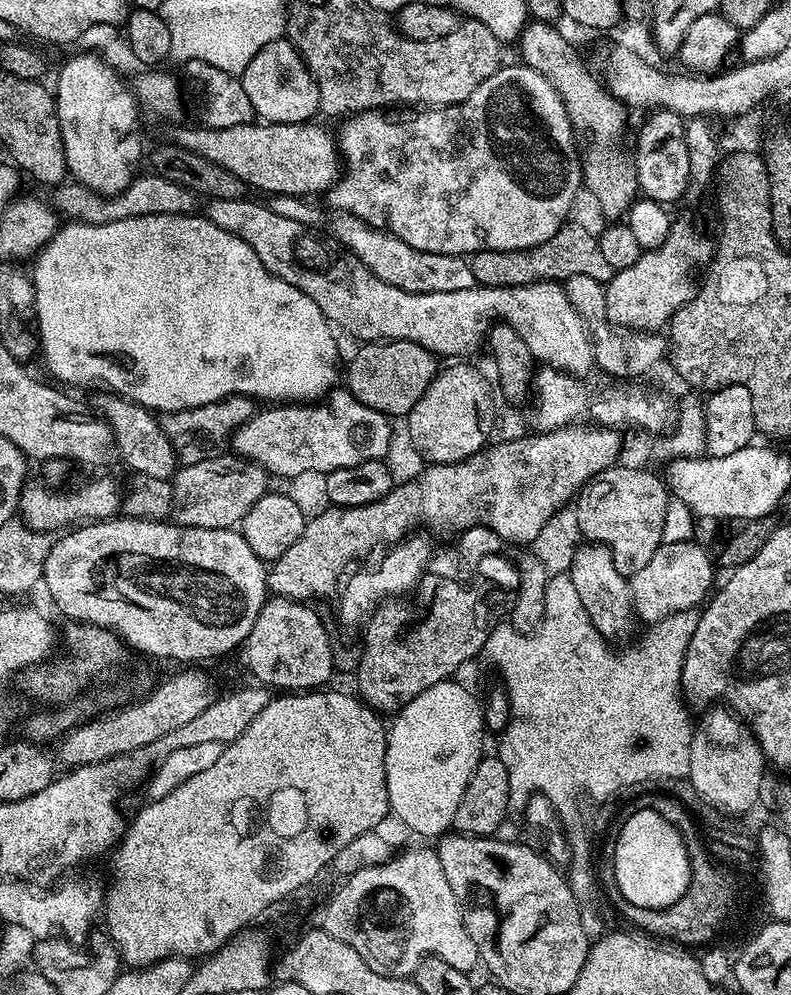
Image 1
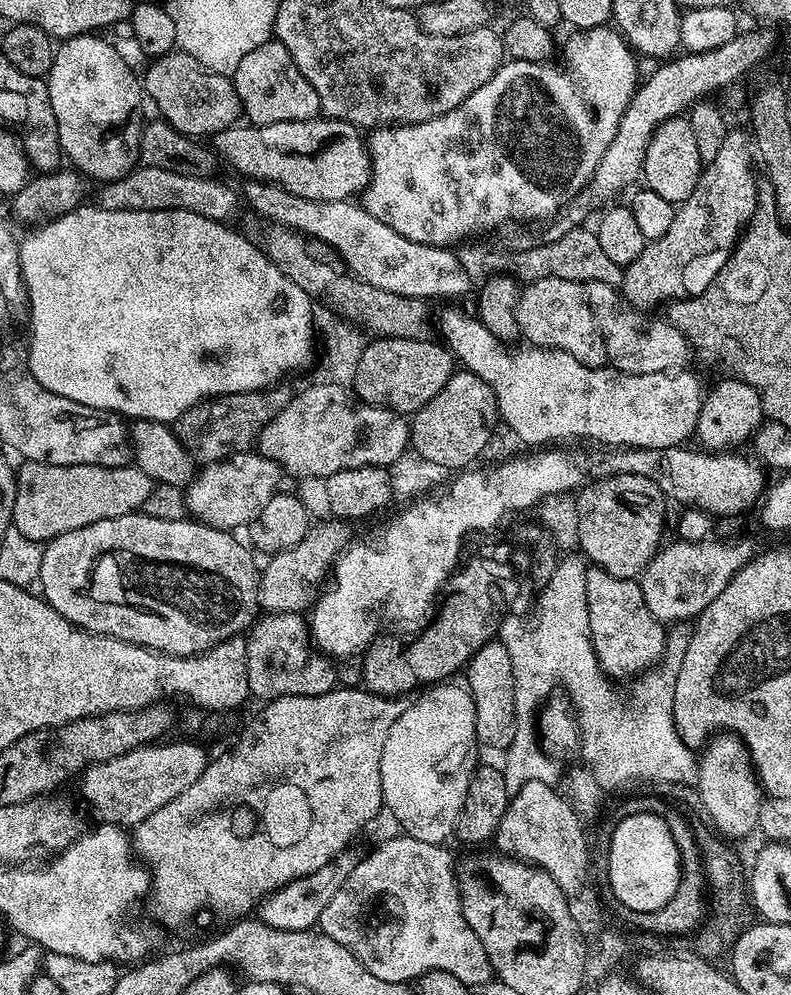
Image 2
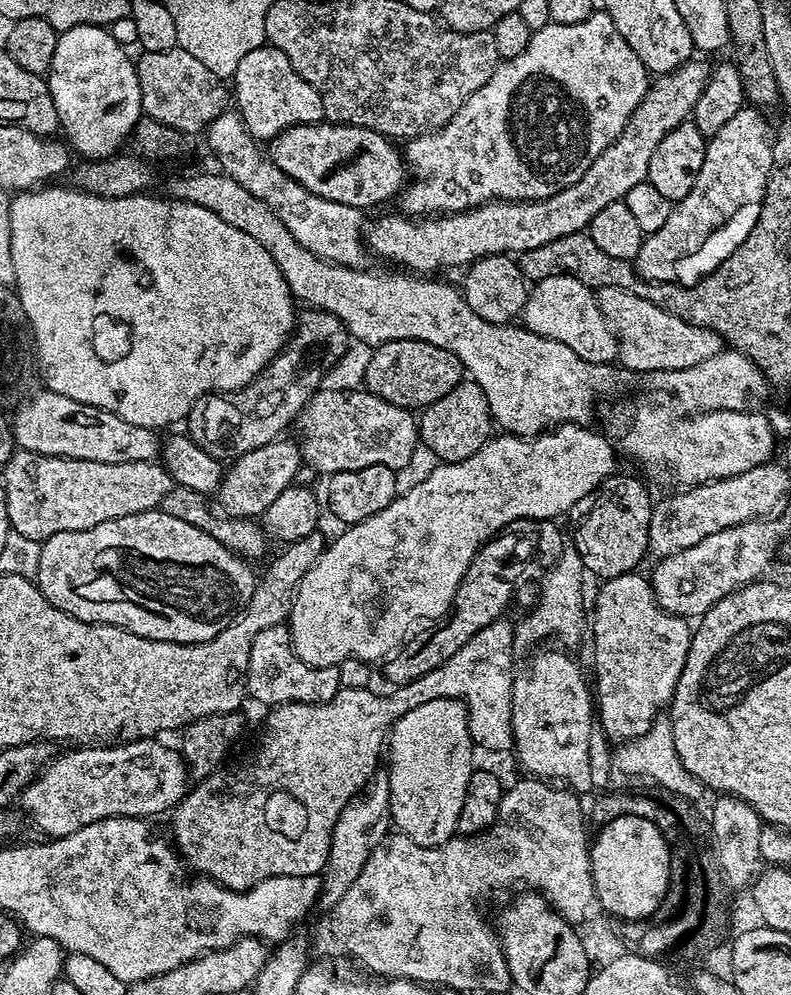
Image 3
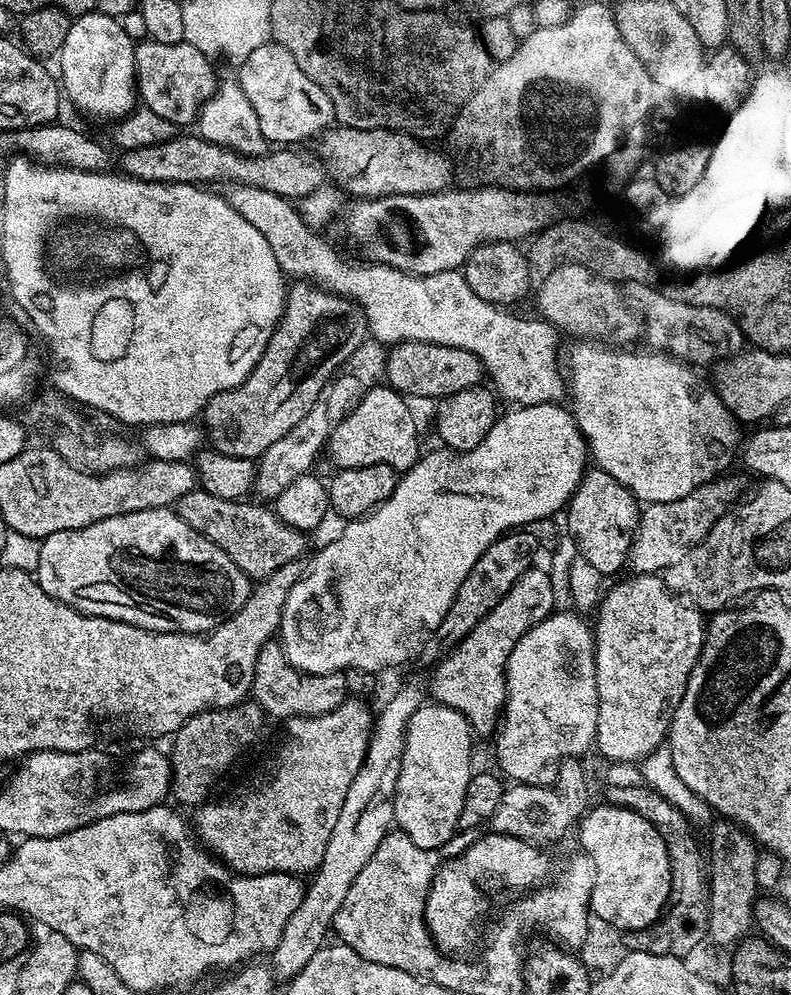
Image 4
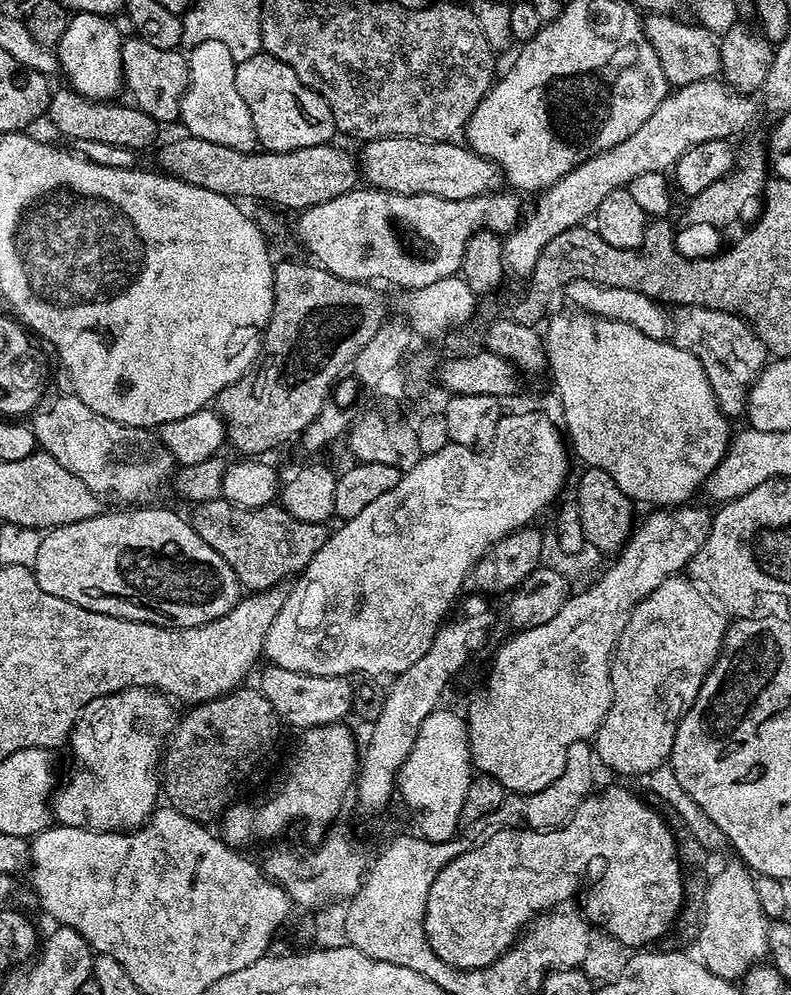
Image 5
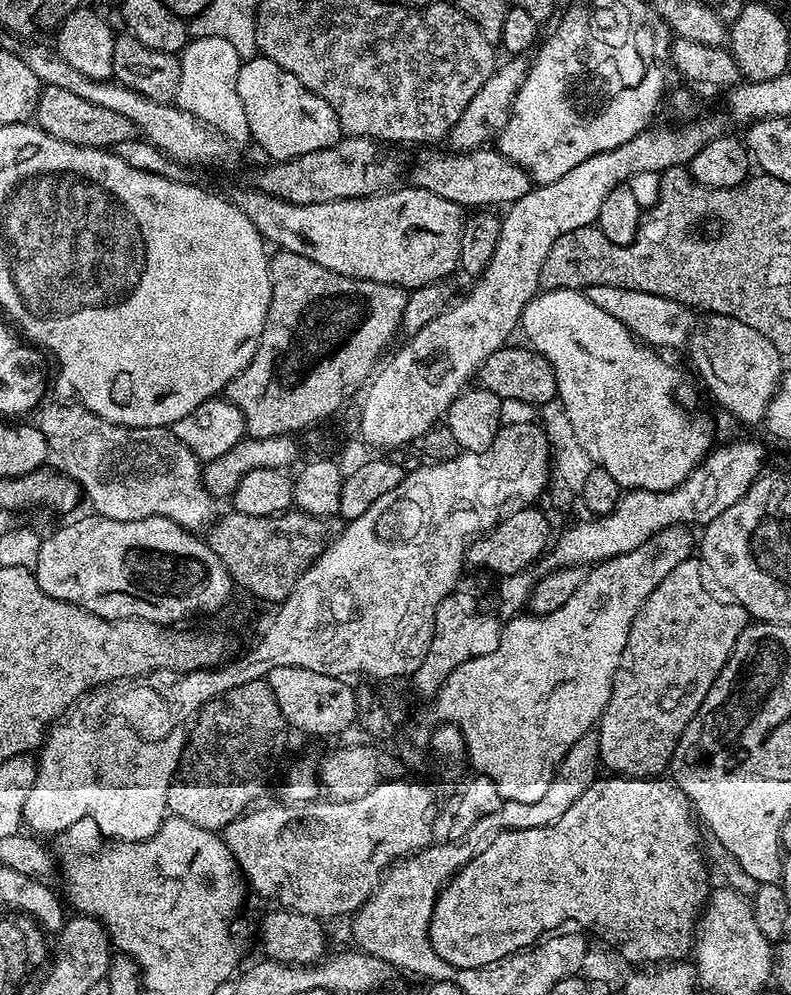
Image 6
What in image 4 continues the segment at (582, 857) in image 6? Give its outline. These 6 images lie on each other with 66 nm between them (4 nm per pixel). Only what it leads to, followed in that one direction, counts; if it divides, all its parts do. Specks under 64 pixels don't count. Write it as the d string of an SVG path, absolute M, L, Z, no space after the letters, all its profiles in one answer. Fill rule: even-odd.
M600 802L600 805L589 807L580 817L578 833L582 852L596 863L597 881L594 882L591 911L598 918L620 930L620 932L638 931L659 920L670 904L671 860L667 857L667 848L662 837L654 826L634 813L633 810L619 808ZM489 831L487 835L477 835L466 851L459 852L457 856L447 857L436 869L432 879L425 908L425 920L437 950L444 953L445 956L464 958L471 953L468 951L475 946L476 923L479 922L480 915L484 912L484 892L480 889L480 883L483 880L501 880L508 888L524 888L523 890L535 889L537 885L545 881L544 875L548 872L548 860L544 857L545 849L543 847L505 833Z

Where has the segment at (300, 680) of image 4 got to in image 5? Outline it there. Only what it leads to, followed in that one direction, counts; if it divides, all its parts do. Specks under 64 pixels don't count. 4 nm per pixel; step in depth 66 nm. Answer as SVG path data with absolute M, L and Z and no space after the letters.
M268 664L261 674L260 692L274 706L285 725L293 724L296 730L339 724L349 719L352 711L352 681L347 676L304 676L294 670L282 670L282 666Z

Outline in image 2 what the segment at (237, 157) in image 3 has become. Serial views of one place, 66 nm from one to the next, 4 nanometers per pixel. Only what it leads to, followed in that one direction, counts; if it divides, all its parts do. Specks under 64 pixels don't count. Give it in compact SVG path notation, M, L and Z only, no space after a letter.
M249 179L245 184L248 184L244 192L242 188L245 205L249 204L258 215L265 216L272 224L292 228L309 241L321 240L344 259L343 267L364 284L386 290L390 294L409 296L412 300L425 302L456 302L459 296L473 291L472 276L468 273L467 266L452 253L455 251L451 247L435 248L402 238L402 234L390 230L386 222L378 222L378 218L371 216L364 209L363 203L298 198L298 194L290 194L290 190L280 184L270 184L266 180Z

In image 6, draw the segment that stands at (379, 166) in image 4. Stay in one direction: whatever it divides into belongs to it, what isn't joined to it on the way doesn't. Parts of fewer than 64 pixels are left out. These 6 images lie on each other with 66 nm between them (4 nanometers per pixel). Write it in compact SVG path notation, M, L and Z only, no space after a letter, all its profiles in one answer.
M485 146L477 148L475 152L428 151L432 150L421 151L424 153L413 162L411 183L422 190L430 190L430 194L438 194L450 202L459 204L465 210L488 210L496 206L492 204L507 206L518 202L518 198L522 198L534 187L532 177L523 168L519 168L512 160L507 160L495 147Z

